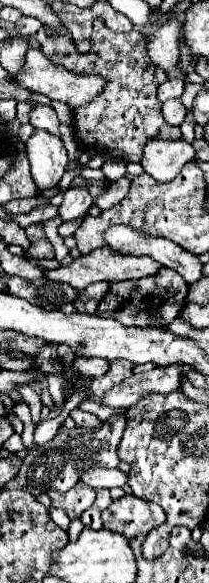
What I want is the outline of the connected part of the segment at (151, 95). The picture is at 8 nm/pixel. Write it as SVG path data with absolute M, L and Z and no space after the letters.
M95 21L89 53L81 53L69 35L46 35L44 27L34 35L34 39L41 43L41 51L55 65L65 65L65 69L73 69L73 73L101 73L101 77L107 79L105 89L93 101L89 101L89 105L71 109L73 133L83 151L119 151L123 161L131 163L141 161L147 137L181 137L179 127L167 125L161 115L155 65L147 53L147 37L141 31L133 29L129 33L115 33L107 29L103 21Z

